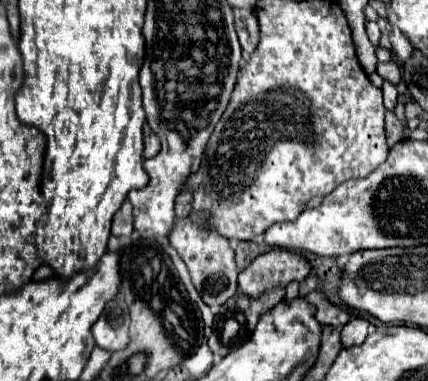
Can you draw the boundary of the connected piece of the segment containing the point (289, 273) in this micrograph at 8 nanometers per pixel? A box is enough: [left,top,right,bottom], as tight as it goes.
[239,248,311,298]

